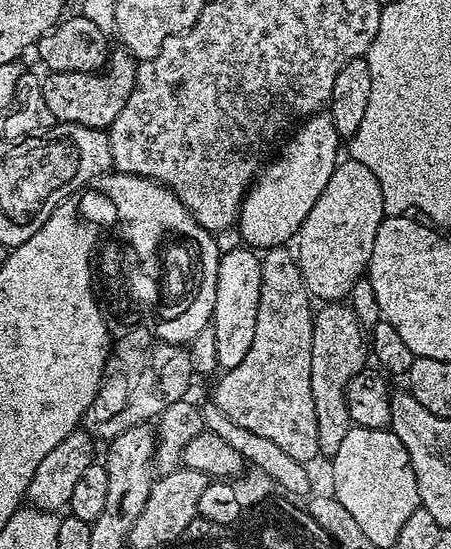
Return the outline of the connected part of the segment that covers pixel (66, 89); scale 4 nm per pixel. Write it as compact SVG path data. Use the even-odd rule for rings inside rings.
M119 46L108 55L106 64L98 72L53 72L42 77L43 93L49 110L53 110L56 121L61 124L76 124L86 128L110 129L111 124L121 114L129 94L133 94L137 61L126 48Z

